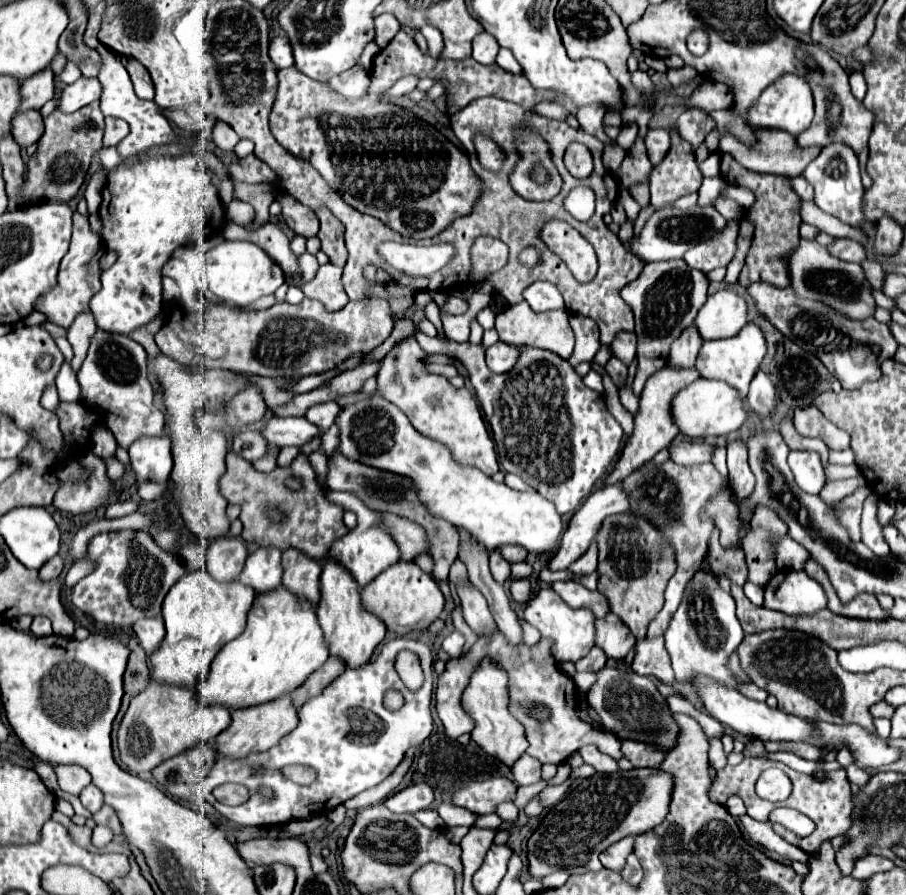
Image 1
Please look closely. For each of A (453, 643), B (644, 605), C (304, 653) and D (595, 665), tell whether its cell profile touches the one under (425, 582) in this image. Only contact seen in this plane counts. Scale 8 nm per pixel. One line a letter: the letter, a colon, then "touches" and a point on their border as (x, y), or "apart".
A: apart
B: apart
C: apart
D: apart

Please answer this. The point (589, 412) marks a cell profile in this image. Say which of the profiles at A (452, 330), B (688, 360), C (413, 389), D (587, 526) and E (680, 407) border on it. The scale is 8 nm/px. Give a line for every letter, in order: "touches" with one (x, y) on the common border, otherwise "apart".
A: touches (456, 341)
B: apart
C: touches (488, 427)
D: touches (583, 501)
E: apart

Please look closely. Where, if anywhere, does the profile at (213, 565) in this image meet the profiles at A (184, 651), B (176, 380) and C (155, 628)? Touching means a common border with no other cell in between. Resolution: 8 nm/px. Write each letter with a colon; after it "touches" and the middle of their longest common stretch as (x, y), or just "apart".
A: touches (219, 580)
B: touches (218, 538)
C: apart

